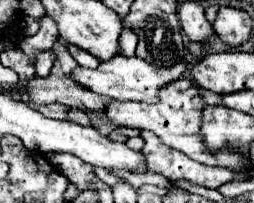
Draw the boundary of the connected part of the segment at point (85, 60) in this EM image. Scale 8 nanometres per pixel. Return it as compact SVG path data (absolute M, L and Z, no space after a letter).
M69 46L69 52L71 52L71 56L77 60L77 64L79 66L87 66L87 68L97 68L99 66L99 60L93 56L93 54L89 54L87 50L83 50L83 48L79 48L79 46Z

